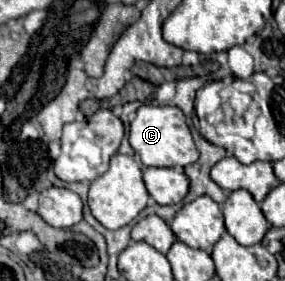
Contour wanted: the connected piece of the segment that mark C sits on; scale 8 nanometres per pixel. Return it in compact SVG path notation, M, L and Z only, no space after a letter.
M145 104L137 110L135 120L129 126L129 144L143 162L143 166L187 166L199 158L199 150L193 142L191 130L183 112L177 106L151 106Z

